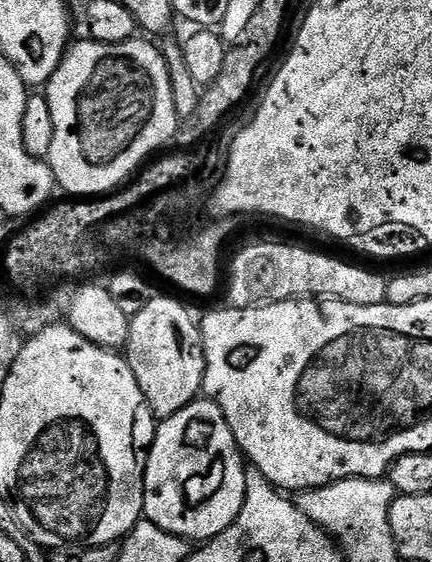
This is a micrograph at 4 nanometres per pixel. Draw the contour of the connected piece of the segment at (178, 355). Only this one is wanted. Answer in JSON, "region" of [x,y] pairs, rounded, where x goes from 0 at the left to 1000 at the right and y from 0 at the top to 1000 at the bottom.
{"region":[[[377,525],[352,528],[345,543],[310,555],[294,577],[289,637],[361,747],[400,742],[463,708],[475,664],[470,591],[428,541]]]}

